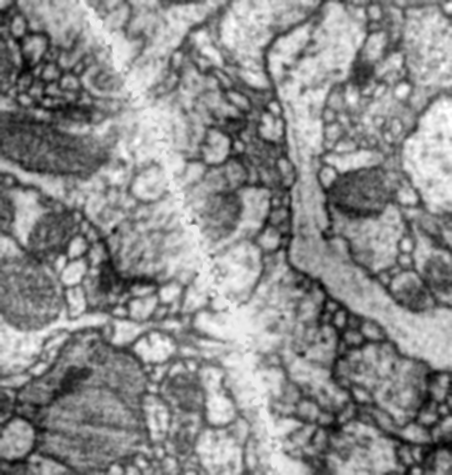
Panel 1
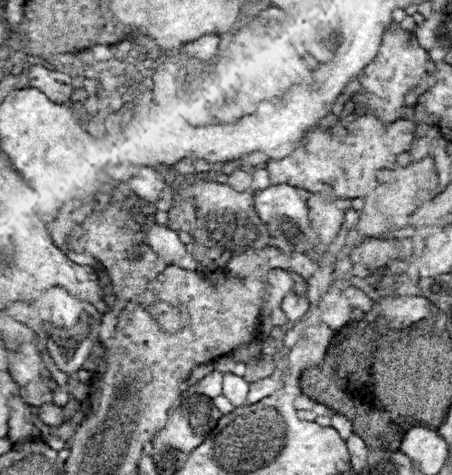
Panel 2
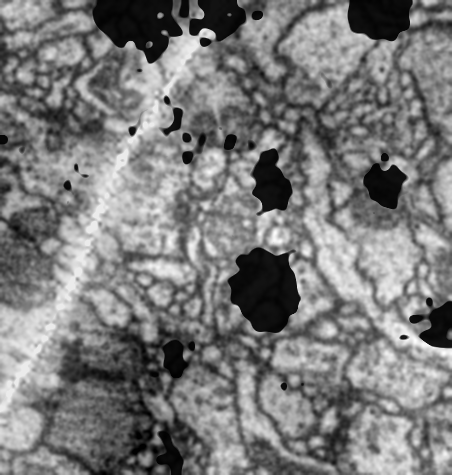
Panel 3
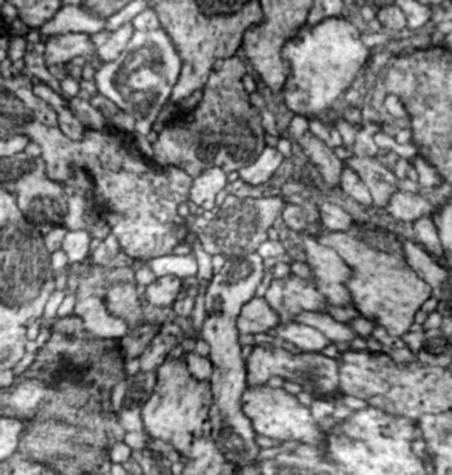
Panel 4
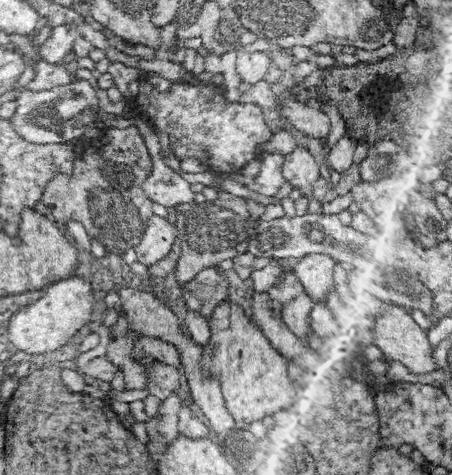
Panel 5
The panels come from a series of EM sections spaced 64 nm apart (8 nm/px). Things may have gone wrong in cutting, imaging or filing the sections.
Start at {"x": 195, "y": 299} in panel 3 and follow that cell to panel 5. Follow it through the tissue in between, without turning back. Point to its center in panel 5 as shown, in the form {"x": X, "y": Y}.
{"x": 320, "y": 189}

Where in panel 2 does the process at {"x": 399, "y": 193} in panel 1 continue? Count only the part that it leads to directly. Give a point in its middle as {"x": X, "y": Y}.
{"x": 204, "y": 48}

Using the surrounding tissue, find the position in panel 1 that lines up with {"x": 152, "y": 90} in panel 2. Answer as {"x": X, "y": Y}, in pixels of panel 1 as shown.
{"x": 365, "y": 148}

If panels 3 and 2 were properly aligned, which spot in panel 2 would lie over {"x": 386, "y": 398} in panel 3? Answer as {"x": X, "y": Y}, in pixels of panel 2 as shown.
{"x": 413, "y": 86}

